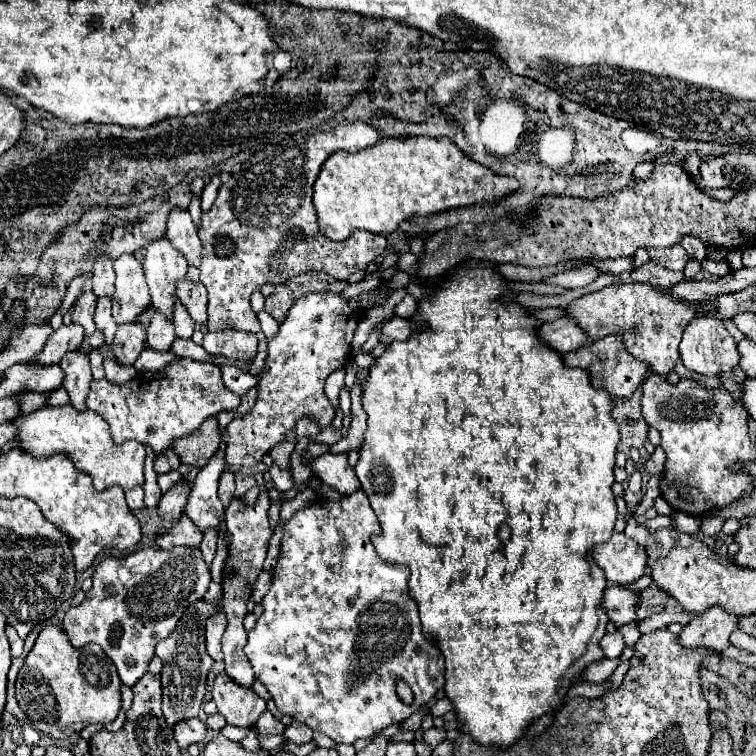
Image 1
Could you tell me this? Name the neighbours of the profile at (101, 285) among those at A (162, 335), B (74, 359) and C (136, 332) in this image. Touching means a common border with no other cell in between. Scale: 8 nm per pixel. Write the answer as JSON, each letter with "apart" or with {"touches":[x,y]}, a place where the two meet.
{"A":"apart","B":"apart","C":"apart"}

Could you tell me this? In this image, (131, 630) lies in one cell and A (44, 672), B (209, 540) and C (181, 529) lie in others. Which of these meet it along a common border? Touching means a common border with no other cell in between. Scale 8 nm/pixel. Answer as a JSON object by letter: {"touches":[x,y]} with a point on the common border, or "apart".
{"A":{"touches":[95,643]},"B":{"touches":[203,556]},"C":{"touches":[177,545]}}

